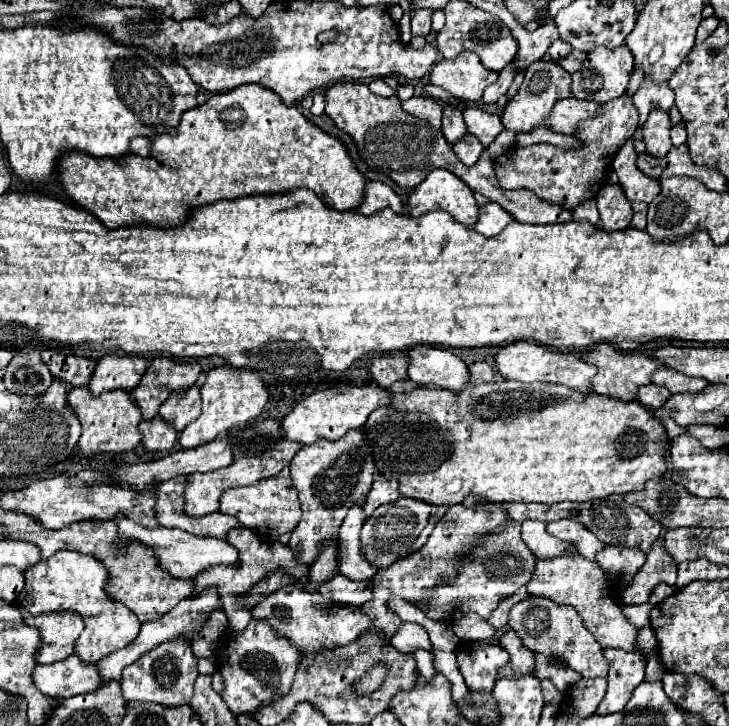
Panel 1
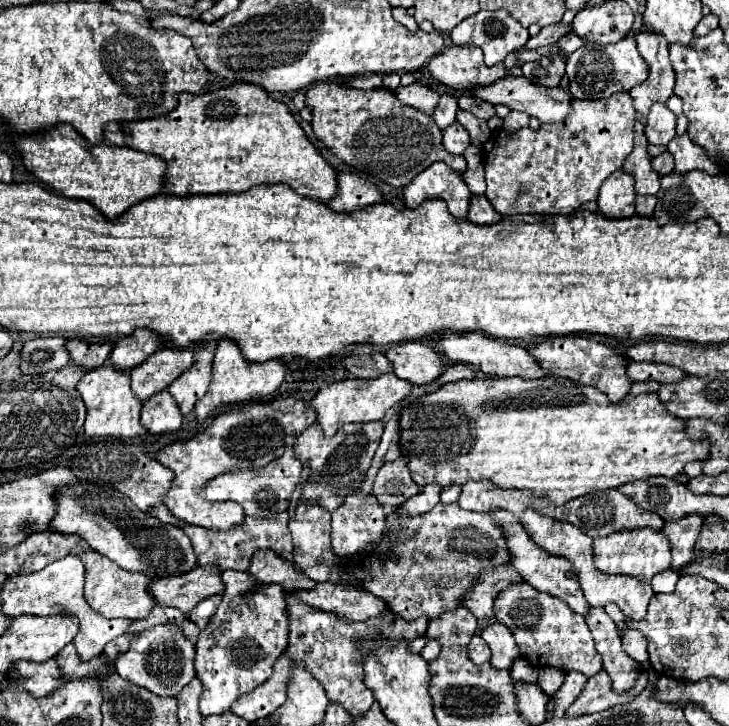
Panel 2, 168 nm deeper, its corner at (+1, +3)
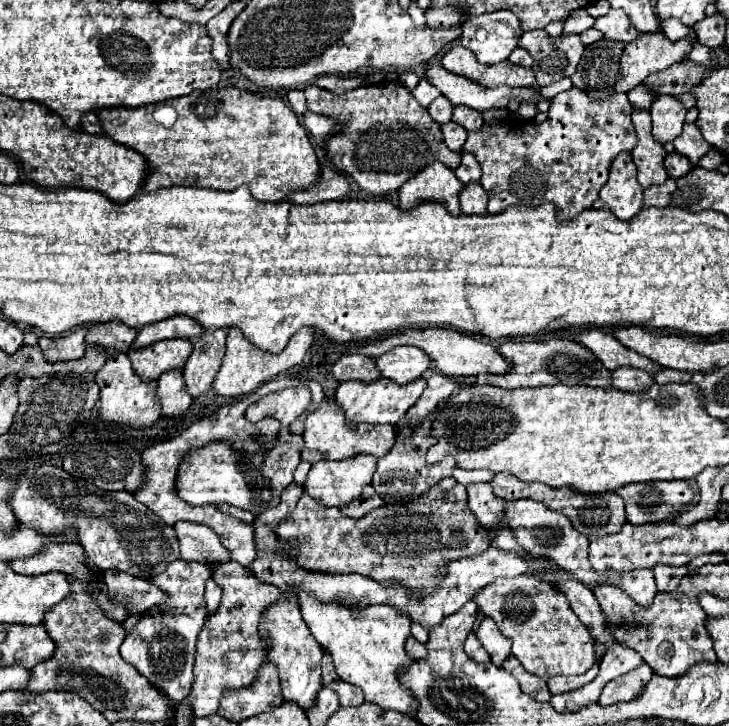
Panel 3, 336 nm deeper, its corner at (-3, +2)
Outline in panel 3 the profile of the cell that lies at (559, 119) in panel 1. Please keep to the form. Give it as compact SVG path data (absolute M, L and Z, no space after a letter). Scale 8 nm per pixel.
M442 65L428 67L426 75L428 81L454 105L468 105L478 111L508 107L512 99L518 99L520 103L536 103L540 99L534 87L480 87L470 79L448 73Z

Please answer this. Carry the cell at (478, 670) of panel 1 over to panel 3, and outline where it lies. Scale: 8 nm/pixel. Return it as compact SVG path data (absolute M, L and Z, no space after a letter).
M472 633L472 635L468 635L468 639L466 639L466 645L464 645L464 651L468 653L468 657L472 657L474 661L478 661L478 663L488 663L490 661L490 655L486 653L486 649L478 643L478 639L476 639L476 635Z

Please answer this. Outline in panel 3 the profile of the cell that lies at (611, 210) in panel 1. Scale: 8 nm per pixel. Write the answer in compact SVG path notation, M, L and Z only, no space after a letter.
M620 153L610 167L610 177L600 189L600 199L606 203L606 207L618 217L618 219L632 219L642 209L642 185L636 179L636 165L632 163L630 153Z

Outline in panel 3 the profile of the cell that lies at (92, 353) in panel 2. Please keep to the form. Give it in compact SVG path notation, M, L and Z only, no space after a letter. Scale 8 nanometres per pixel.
M100 323L90 327L86 343L102 347L106 353L126 353L136 337L136 329L126 327L124 323Z

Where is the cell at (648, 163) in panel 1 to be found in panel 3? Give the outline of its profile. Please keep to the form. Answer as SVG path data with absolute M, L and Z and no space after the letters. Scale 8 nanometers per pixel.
M672 151L672 153L666 155L666 159L664 159L664 167L666 167L666 173L668 173L670 177L674 177L674 179L686 175L686 173L692 169L690 161L688 161L686 157L682 157L680 153L676 153L676 151Z

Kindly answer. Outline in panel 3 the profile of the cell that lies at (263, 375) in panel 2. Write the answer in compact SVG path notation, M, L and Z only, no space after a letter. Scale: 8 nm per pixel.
M232 327L228 329L228 339L226 339L226 357L224 363L216 375L216 381L212 385L216 395L222 397L240 397L240 395L248 395L252 391L256 391L262 383L272 381L274 377L278 377L280 373L290 371L294 365L298 365L304 359L304 353L308 351L308 347L312 345L312 329L300 329L288 343L288 347L280 353L280 355L270 355L260 351L258 347L254 347L252 343L248 343L242 335L240 329Z

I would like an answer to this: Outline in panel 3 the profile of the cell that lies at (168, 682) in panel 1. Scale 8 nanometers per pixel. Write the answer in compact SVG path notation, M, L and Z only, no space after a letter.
M178 559L166 567L164 573L152 577L152 581L164 589L170 599L146 611L132 633L126 635L120 655L126 663L134 665L134 669L144 675L156 689L164 691L174 703L180 703L188 697L192 689L192 667L196 655L196 639L206 621L204 609L204 585L210 579L212 569L204 567L202 563L188 563Z

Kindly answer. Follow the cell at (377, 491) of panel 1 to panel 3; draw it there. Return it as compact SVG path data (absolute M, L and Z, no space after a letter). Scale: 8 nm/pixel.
M428 415L414 431L402 431L402 437L412 437L410 441L396 441L394 447L378 459L378 469L374 473L372 479L372 487L376 489L376 493L386 501L386 503L410 503L412 499L418 499L424 491L428 491L428 487L434 487L440 479L444 477L452 477L452 471L456 467L452 457L446 457L442 463L438 465L426 465L424 457L426 457L426 449L430 445L434 445L432 437L430 437L430 425L432 425L432 415Z

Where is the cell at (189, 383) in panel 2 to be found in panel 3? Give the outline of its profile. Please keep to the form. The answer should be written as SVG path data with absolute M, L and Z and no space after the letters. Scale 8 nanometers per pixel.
M216 329L206 331L198 341L194 341L194 351L184 365L184 385L192 399L202 397L212 387L212 381L222 367L226 335L224 329Z

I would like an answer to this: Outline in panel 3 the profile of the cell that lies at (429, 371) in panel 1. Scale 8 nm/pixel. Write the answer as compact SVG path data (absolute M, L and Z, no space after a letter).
M394 347L376 359L382 377L388 377L398 385L420 379L430 363L432 361L428 359L428 355L424 355L424 351L420 351L418 347Z

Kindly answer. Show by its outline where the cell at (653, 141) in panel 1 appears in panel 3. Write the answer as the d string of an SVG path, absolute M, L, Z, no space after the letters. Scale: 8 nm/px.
M658 95L650 109L652 137L658 143L670 143L682 133L686 109L672 95Z

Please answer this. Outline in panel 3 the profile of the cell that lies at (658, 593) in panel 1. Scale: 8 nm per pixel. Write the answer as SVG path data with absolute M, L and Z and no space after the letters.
M658 563L654 567L654 577L658 591L674 591L679 586L684 573L686 573L686 567L672 569L670 565Z

